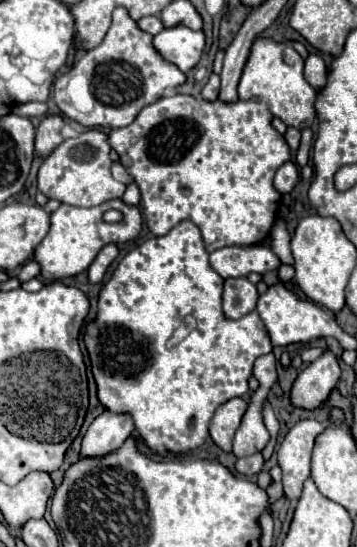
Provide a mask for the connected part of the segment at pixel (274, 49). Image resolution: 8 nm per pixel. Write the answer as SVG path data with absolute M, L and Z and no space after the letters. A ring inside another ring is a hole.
M267 37L253 41L239 81L239 99L263 99L271 113L287 127L305 129L315 119L315 97L317 91L303 77L303 57L293 47Z

